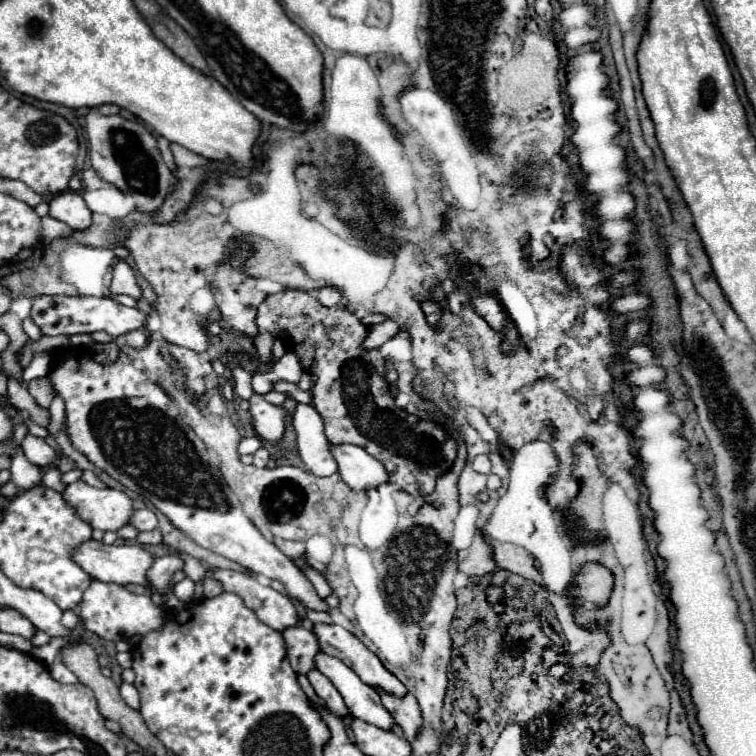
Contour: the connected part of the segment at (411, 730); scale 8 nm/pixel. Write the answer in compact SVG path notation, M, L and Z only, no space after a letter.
M378 689L378 693L382 697L382 705L392 713L392 717L400 725L404 737L408 741L412 741L422 731L422 711L420 711L420 705L418 705L416 697L406 695L406 697L398 699L398 697L388 695L380 689Z

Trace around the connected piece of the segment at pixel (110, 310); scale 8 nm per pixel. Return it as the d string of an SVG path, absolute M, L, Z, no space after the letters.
M38 295L32 305L32 319L44 335L74 335L104 331L110 337L120 337L130 331L144 329L150 321L148 313L136 307L124 307L112 297L66 297L66 295Z

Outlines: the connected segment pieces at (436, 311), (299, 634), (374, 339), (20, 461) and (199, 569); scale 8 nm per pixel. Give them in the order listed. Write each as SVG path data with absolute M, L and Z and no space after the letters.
M424 301L422 303L422 311L426 313L428 323L436 325L440 321L440 315L442 315L442 305L438 301Z
M302 625L282 631L288 647L288 659L296 673L306 675L314 669L314 657L320 653L320 645L312 631L306 631Z
M386 319L386 321L378 323L378 325L372 325L372 327L370 327L370 333L368 333L368 337L366 337L366 341L362 343L362 347L364 347L364 349L378 349L378 347L382 347L388 339L392 339L398 331L400 331L400 325L398 325L396 321L392 321L392 319Z
M16 447L16 453L10 457L12 459L12 465L10 465L10 473L12 473L12 483L26 491L26 489L32 489L32 487L38 487L42 483L42 477L44 477L44 471L40 465L34 465L26 459L22 447Z
M170 549L170 551L172 551L172 553L178 553L178 555L184 559L184 573L186 573L192 581L202 581L202 579L204 579L206 569L204 569L204 565L202 565L198 559L194 559L194 557L190 557L190 555L184 555L184 553L176 551L176 549Z

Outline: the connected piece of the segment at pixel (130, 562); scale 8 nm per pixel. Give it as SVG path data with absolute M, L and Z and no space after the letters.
M86 541L82 543L76 553L74 553L74 561L86 571L90 573L94 579L98 581L106 581L106 583L118 583L118 585L128 585L128 583L138 583L150 589L150 581L146 577L150 565L154 563L154 555L150 551L146 551L142 545L104 545L98 541Z

